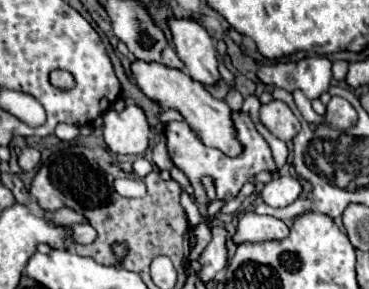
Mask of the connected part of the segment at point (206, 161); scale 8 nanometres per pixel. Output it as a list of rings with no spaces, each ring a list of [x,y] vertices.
[[[233,112],[233,122],[235,122],[235,128],[237,128],[239,140],[243,140],[243,144],[245,144],[245,150],[243,150],[243,154],[239,158],[227,158],[221,150],[205,146],[185,122],[171,122],[169,128],[167,128],[169,156],[171,156],[173,164],[187,174],[187,178],[189,178],[189,182],[193,186],[193,198],[197,202],[201,202],[201,204],[209,204],[209,198],[207,198],[207,194],[205,194],[205,190],[201,186],[201,176],[211,176],[215,180],[217,200],[231,200],[231,198],[235,198],[239,194],[241,186],[249,178],[253,178],[255,174],[259,174],[259,172],[275,172],[277,170],[267,142],[259,136],[259,132],[255,130],[249,116],[243,114],[243,112]]]

